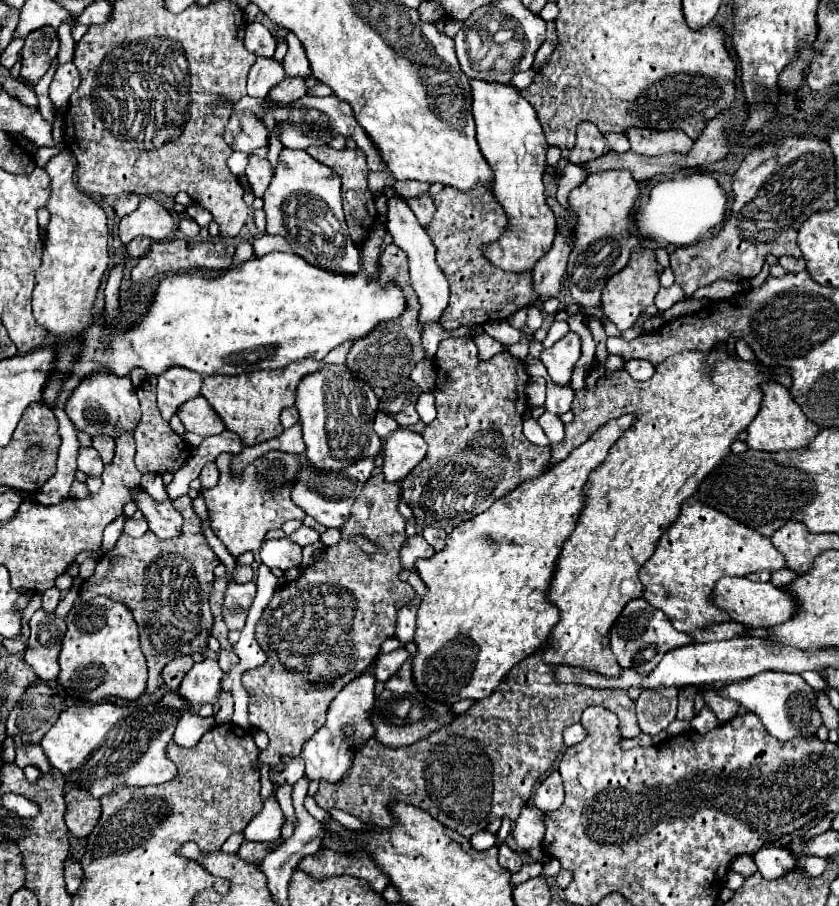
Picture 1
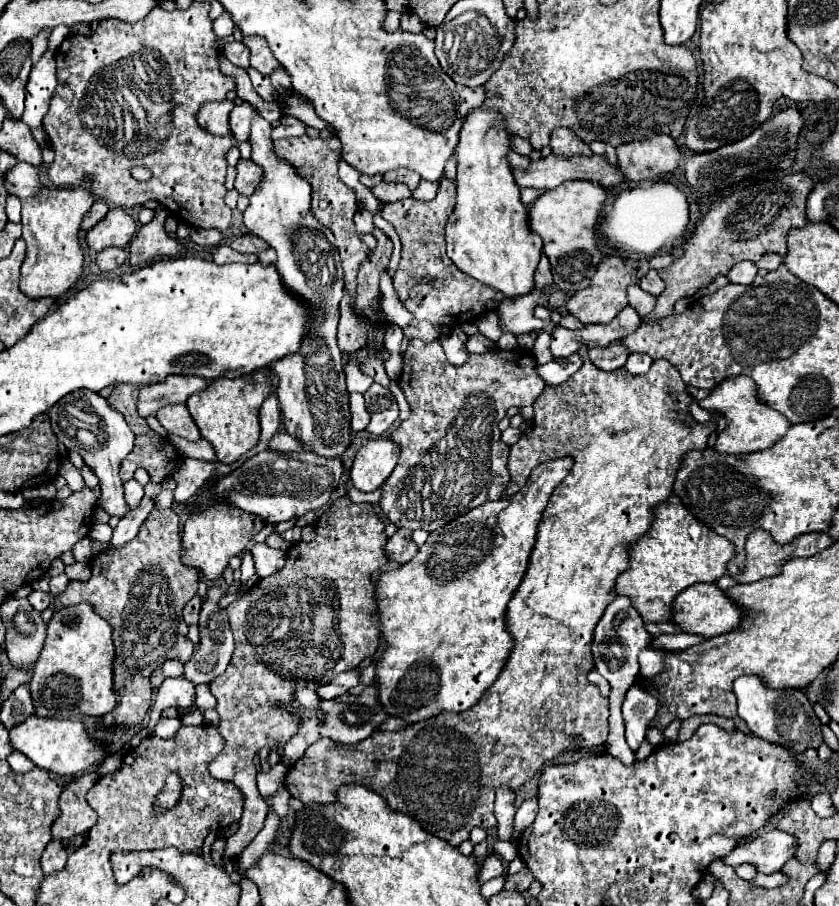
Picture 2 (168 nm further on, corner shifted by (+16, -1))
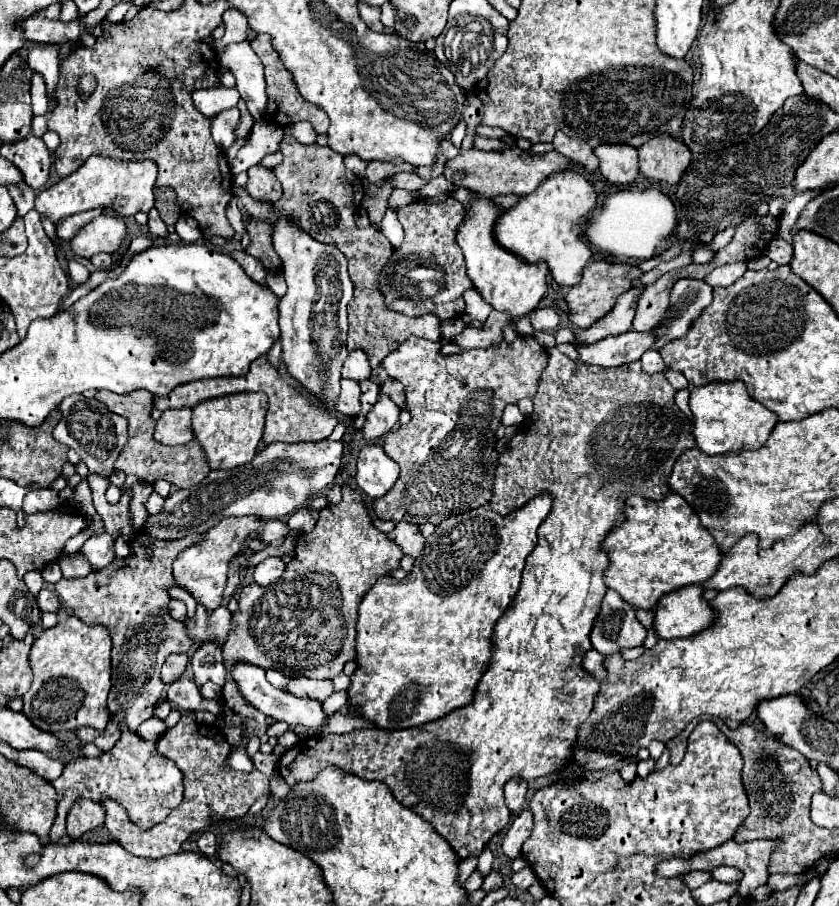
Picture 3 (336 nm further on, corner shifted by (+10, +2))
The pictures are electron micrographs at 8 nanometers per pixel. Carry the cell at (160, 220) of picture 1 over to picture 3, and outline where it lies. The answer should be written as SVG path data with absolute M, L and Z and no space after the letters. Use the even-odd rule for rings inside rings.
M98 215L74 235L70 247L76 257L90 259L96 253L116 253L124 243L126 243L124 219L112 215Z

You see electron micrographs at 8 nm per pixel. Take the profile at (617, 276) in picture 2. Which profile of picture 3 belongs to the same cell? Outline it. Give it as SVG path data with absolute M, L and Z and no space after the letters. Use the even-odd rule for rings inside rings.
M592 261L584 267L582 271L582 281L578 285L574 285L568 295L566 295L566 303L568 303L568 319L574 327L582 327L588 329L592 323L596 323L598 319L602 319L608 311L612 311L616 299L628 291L632 287L632 279L640 277L642 271L636 265L626 265L626 263L608 263L608 261Z

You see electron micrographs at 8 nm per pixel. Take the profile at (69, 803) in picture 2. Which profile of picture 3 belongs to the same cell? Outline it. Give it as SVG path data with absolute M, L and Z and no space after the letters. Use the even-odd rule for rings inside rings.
M78 799L68 813L68 825L66 825L68 837L78 839L86 831L92 831L100 823L104 823L104 819L106 819L106 811L100 803Z

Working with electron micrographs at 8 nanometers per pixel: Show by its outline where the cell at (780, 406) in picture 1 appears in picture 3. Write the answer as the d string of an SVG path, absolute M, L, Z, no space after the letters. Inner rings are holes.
M712 381L708 385L696 387L690 393L690 411L694 415L694 439L702 453L706 455L720 455L730 451L744 451L744 449L758 449L768 439L770 431L778 423L778 417L772 415L770 409L756 403L742 381L720 383Z

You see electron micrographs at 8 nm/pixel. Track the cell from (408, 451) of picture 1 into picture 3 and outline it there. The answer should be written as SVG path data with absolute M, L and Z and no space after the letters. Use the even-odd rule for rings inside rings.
M366 445L358 455L356 483L370 497L380 499L396 483L400 467L392 461L380 445Z

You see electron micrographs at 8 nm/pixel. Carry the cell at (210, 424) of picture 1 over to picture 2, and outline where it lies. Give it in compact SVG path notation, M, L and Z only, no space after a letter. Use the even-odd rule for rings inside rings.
M186 404L166 406L156 414L156 418L170 434L176 434L176 436L186 438L186 440L200 440L202 438L198 426L194 424L192 416L188 414Z

